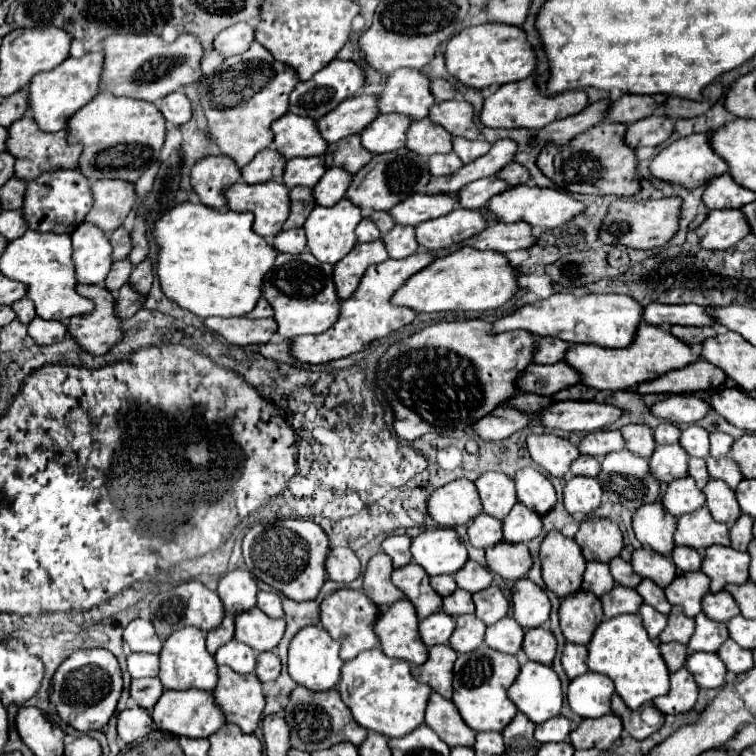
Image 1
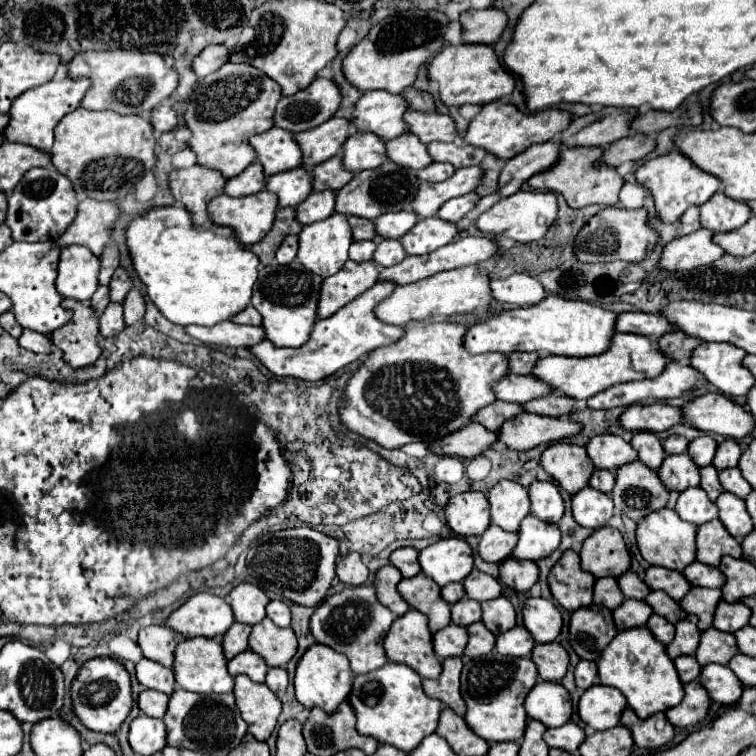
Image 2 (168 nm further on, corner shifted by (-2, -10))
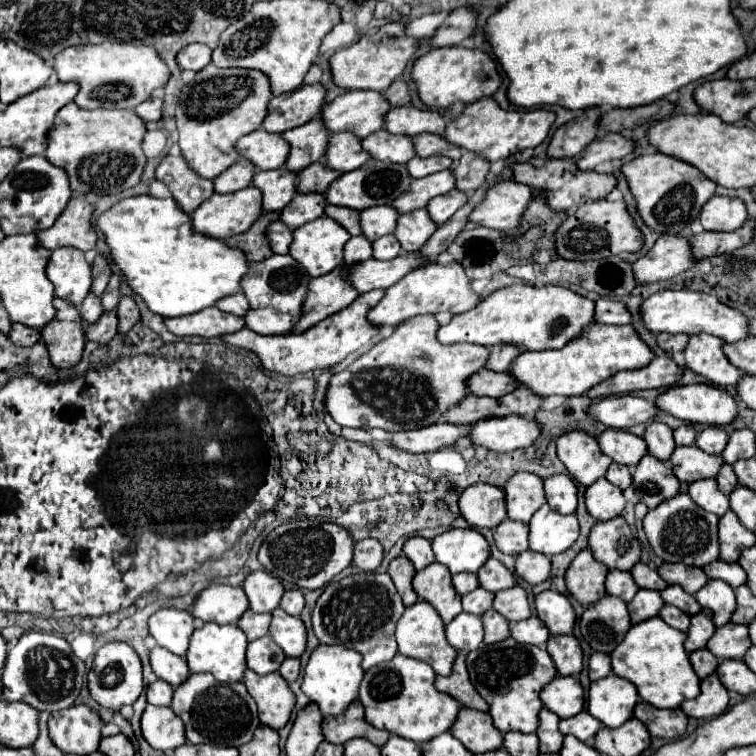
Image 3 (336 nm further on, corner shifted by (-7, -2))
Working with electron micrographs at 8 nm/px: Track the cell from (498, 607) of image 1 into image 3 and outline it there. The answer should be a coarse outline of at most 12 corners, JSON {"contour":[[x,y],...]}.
{"contour":[[519,585],[495,593],[493,607],[509,621],[531,617],[527,591]]}

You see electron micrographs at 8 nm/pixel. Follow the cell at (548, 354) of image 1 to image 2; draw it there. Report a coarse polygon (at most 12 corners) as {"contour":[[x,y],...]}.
{"contour":[[512,353],[510,373],[530,375],[536,353]]}

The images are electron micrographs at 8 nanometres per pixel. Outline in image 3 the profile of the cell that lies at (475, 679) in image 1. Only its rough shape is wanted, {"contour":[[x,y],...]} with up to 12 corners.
{"contour":[[513,637],[467,655],[501,733],[537,731],[559,675],[547,649]]}

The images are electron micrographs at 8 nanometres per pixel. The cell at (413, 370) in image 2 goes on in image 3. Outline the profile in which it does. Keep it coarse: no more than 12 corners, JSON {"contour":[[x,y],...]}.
{"contour":[[403,321],[325,389],[343,427],[421,429],[489,349]]}

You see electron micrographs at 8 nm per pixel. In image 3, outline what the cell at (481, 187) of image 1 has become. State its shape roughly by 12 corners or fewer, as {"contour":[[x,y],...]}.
{"contour":[[463,191],[433,197],[427,211],[437,225],[443,225],[467,203]]}

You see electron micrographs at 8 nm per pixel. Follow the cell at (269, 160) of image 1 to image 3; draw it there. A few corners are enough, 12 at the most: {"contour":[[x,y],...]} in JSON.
{"contour":[[239,159],[213,185],[217,193],[249,187],[255,167]]}

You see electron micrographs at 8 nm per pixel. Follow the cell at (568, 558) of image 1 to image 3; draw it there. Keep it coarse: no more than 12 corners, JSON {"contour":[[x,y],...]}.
{"contour":[[583,549],[565,573],[581,605],[605,595],[609,569]]}

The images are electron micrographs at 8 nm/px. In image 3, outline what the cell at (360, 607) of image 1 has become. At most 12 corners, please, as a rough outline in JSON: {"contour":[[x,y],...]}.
{"contour":[[387,573],[329,583],[313,609],[325,645],[397,655],[405,605]]}

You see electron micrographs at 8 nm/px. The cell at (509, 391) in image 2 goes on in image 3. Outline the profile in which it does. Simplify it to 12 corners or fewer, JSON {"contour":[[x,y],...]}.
{"contour":[[489,369],[469,379],[469,393],[495,397],[511,393],[511,375]]}

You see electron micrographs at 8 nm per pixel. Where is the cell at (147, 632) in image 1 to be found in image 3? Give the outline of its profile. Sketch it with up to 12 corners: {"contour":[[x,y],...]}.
{"contour":[[183,609],[149,617],[157,645],[185,657],[195,617]]}

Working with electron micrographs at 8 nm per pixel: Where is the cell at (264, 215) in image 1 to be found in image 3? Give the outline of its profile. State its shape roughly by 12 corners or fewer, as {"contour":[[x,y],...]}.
{"contour":[[253,185],[213,193],[189,215],[197,233],[225,241],[261,215]]}

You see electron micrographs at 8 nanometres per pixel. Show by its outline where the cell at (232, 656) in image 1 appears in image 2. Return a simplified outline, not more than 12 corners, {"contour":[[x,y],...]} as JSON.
{"contour":[[242,651],[228,661],[232,677],[244,673],[264,683],[268,665],[260,655]]}

